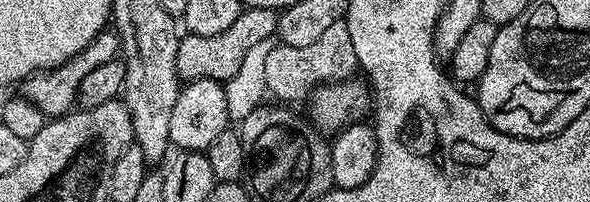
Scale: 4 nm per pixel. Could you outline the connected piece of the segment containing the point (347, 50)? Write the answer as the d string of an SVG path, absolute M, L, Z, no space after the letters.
M340 21L329 25L329 29L325 29L325 33L317 37L317 41L313 41L313 45L294 47L279 43L273 49L269 49L269 58L265 60L265 85L272 96L276 95L279 98L276 100L291 105L294 99L306 100L316 87L322 87L328 83L342 83L343 80L352 78L358 71L359 62L357 53L353 49L353 41L349 37L349 29L346 22Z

